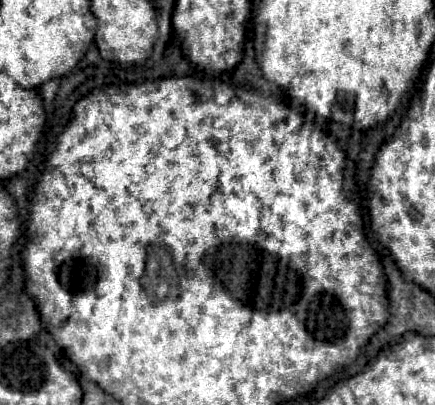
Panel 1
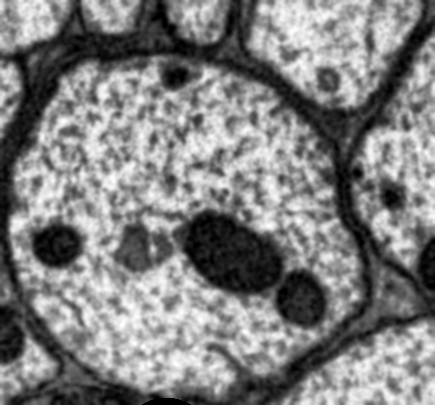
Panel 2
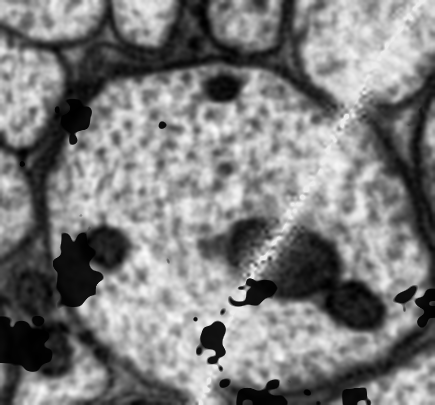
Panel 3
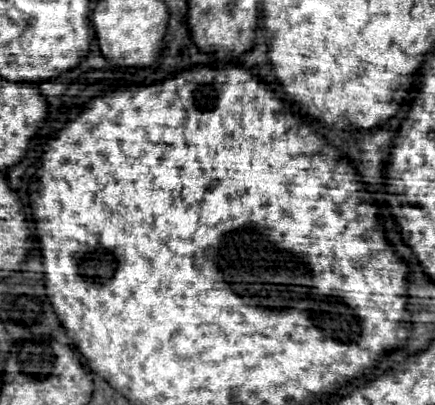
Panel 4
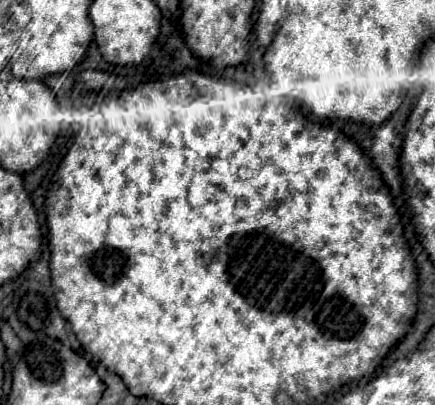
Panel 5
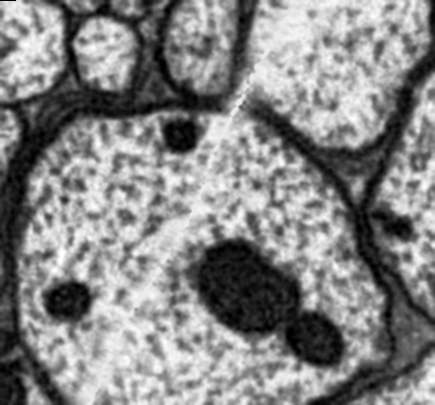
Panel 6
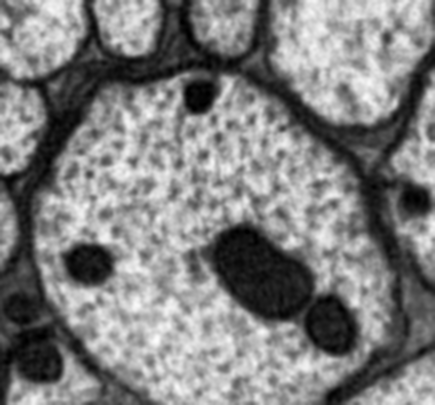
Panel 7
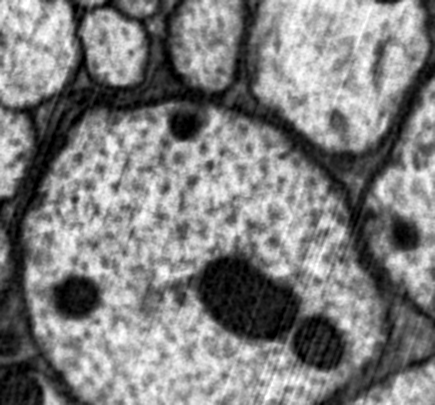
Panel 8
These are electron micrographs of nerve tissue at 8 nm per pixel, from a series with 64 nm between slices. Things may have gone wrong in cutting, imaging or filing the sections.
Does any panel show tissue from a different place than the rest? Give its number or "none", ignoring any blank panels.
none

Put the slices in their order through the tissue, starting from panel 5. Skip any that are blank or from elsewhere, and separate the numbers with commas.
5, 3, 4, 6, 7, 8, 2, 1

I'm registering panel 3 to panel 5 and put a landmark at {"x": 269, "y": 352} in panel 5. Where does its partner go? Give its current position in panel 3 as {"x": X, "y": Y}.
{"x": 279, "y": 331}

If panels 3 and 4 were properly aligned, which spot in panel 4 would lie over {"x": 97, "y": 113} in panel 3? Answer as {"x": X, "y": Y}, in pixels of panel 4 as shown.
{"x": 83, "y": 132}

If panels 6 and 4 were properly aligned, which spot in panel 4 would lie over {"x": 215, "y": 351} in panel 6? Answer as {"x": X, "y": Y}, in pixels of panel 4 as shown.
{"x": 238, "y": 328}

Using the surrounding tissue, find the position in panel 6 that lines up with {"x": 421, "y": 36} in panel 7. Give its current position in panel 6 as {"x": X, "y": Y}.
{"x": 414, "y": 44}

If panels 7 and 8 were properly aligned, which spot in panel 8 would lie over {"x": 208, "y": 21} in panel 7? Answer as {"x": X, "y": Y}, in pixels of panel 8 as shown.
{"x": 191, "y": 54}

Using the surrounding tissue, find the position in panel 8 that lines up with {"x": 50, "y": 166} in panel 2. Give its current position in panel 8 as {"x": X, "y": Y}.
{"x": 62, "y": 220}

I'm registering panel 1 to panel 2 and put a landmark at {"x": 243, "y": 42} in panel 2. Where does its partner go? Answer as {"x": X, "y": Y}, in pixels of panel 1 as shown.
{"x": 260, "y": 63}

